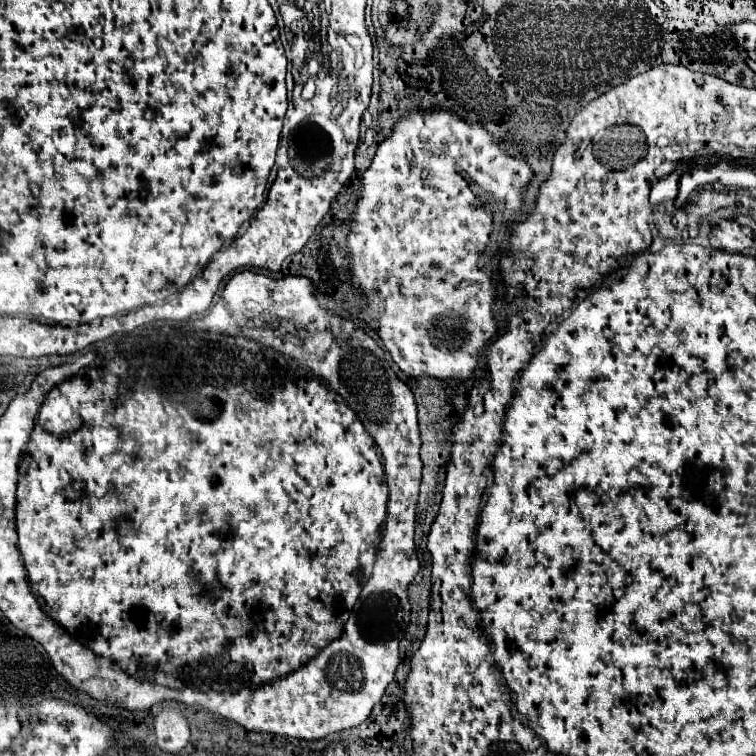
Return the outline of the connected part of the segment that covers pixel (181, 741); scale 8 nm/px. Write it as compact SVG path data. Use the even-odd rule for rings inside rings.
M163 709L155 717L157 747L167 753L179 753L189 741L189 723L177 709Z

